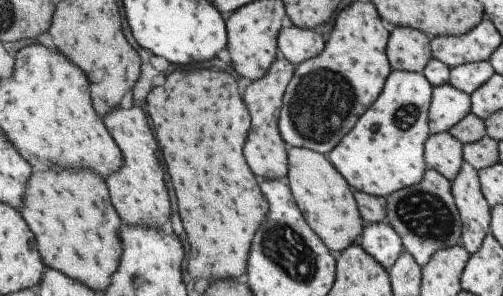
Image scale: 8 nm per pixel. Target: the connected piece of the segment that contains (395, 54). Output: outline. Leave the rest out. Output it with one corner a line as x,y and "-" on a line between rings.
395,27
390,33
386,55
392,71
422,72
433,58
430,40
411,27

